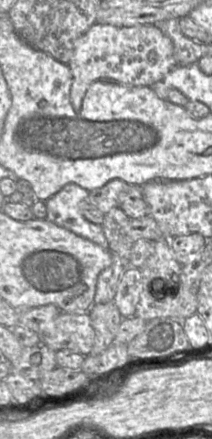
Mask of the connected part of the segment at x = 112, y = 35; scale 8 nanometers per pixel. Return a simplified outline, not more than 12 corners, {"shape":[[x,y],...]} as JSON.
{"shape":[[95,23],[68,66],[79,109],[95,81],[152,87],[176,66],[155,24]]}

